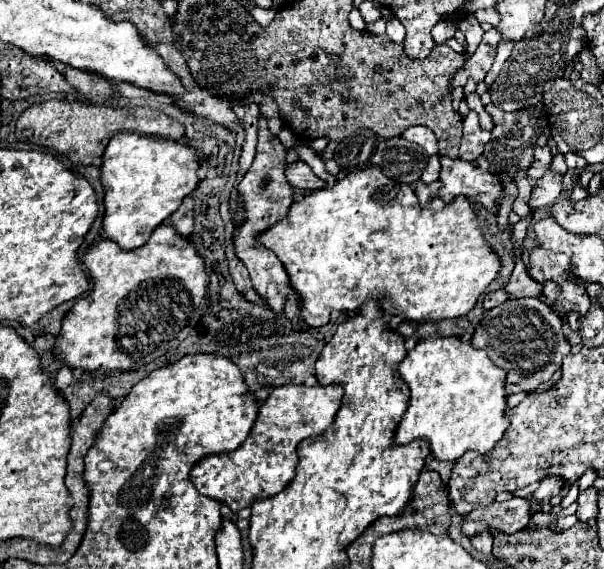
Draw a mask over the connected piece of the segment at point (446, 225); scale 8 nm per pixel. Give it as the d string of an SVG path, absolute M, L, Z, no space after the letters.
M368 167L364 171L356 171L356 173L350 173L346 175L344 179L340 179L334 187L326 187L326 189L320 189L320 191L314 191L310 195L306 195L304 199L296 201L292 207L290 207L290 213L280 221L276 223L272 229L264 231L260 237L258 237L270 251L274 251L278 255L278 259L284 263L286 271L288 271L288 277L290 277L290 285L292 289L302 297L302 317L304 321L310 325L310 327L322 327L328 323L330 319L330 311L338 309L338 311L358 311L360 305L364 301L368 301L370 297L372 299L382 299L382 309L390 315L400 315L400 317L406 317L410 321L440 321L440 319L446 319L446 317L460 317L460 315L466 315L478 301L478 297L486 291L486 287L496 279L498 271L502 269L502 261L500 257L492 251L490 243L484 239L484 233L482 229L478 227L478 219L476 219L476 213L472 209L472 203L466 199L466 197L456 197L452 203L448 203L444 209L440 211L428 211L428 209L422 209L420 203L418 203L418 197L414 195L414 189L410 185L404 185L404 183L396 183L392 179L388 179L380 169L376 167Z

